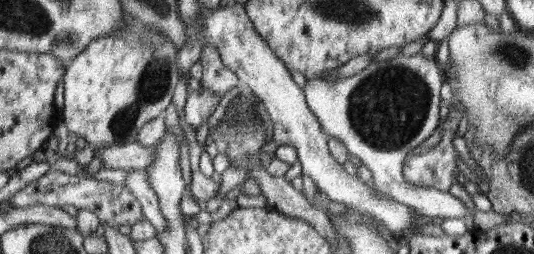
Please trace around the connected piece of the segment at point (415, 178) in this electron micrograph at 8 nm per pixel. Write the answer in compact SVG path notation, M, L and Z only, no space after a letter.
M444 129L444 137L428 153L408 155L402 165L402 177L414 187L432 187L446 191L456 183L458 153L452 147L452 131Z

